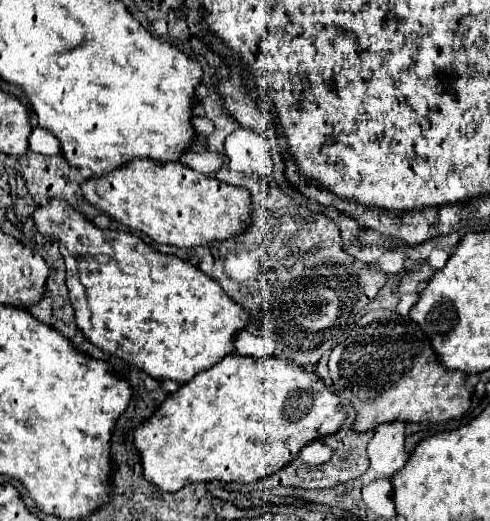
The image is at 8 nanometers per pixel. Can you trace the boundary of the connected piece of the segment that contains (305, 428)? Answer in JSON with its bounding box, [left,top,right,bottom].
[133,354,347,492]

